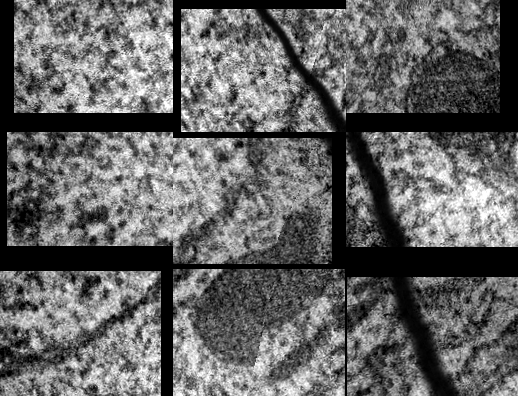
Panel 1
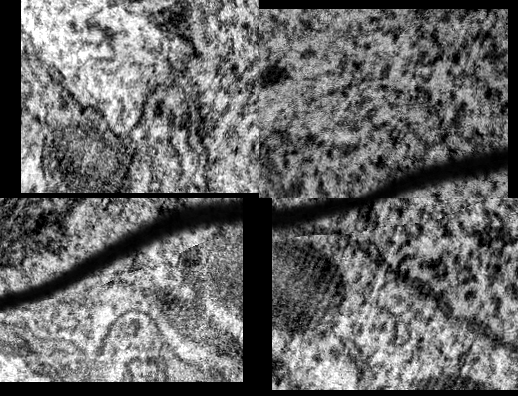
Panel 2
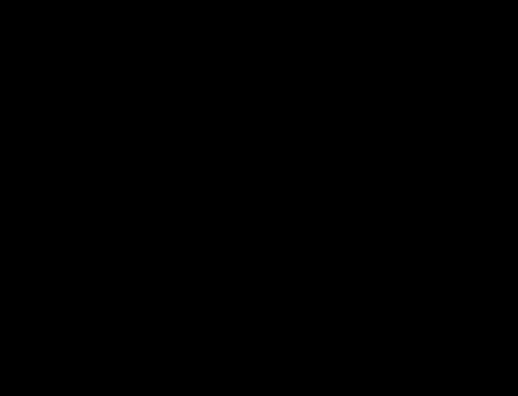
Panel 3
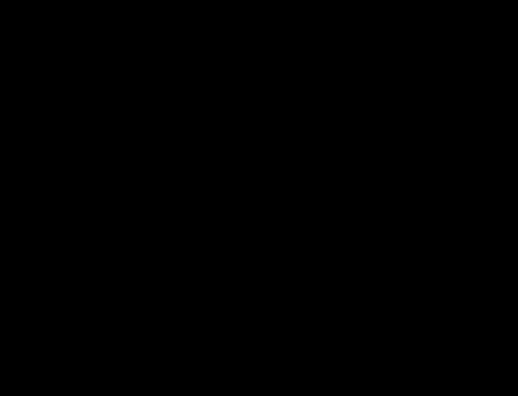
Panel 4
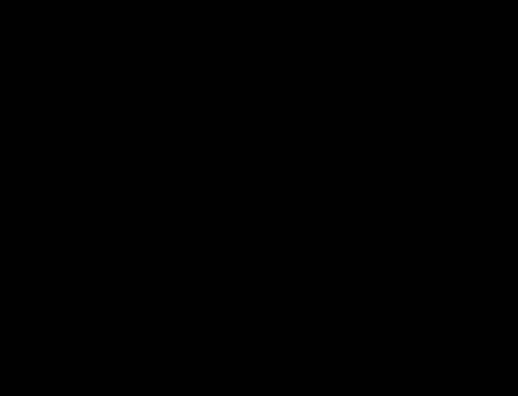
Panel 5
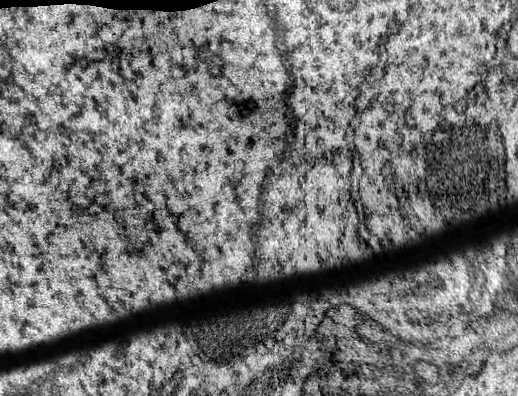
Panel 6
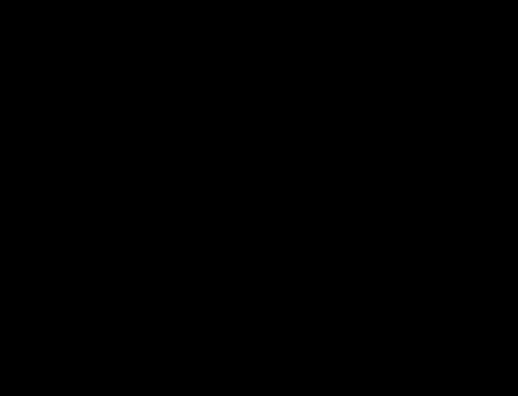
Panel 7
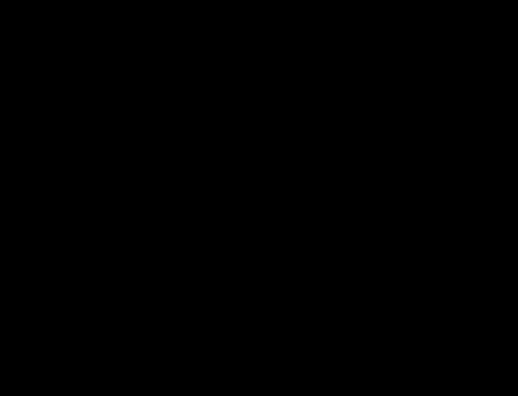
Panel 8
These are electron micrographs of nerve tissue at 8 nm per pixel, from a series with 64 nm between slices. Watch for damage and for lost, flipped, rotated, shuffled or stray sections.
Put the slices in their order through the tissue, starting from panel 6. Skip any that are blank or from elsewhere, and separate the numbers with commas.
6, 2, 1

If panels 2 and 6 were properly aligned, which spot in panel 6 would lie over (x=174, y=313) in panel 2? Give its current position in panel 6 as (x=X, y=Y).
(x=300, y=347)

